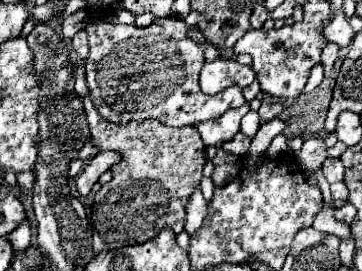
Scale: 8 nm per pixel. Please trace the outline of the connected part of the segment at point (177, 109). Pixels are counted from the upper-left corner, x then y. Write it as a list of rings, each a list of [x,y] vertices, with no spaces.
[[[158,18],[148,28],[92,20],[86,32],[90,54],[84,68],[90,98],[96,110],[110,122],[160,120],[168,126],[196,126],[216,120],[226,110],[246,102],[238,86],[230,86],[216,96],[208,96],[200,90],[198,74],[204,64],[204,48],[188,38],[184,20]]]

